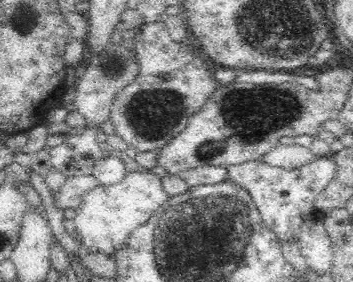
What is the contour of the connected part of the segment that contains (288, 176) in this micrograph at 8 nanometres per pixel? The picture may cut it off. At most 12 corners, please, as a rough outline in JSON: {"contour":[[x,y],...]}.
{"contour":[[329,155],[297,169],[262,160],[227,169],[282,241],[317,213],[337,176]]}

